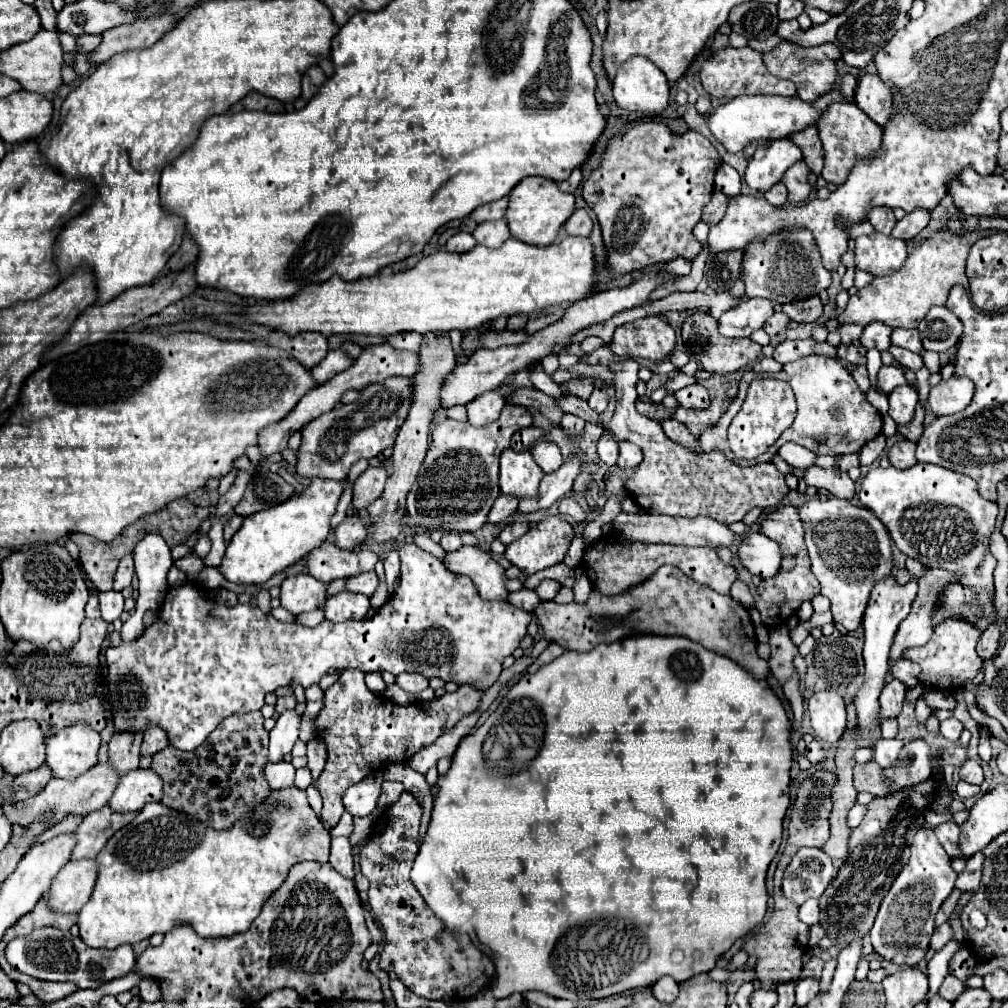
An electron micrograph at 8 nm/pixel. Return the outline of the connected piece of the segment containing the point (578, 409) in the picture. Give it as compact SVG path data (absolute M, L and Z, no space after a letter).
M563 394L561 398L555 398L557 406L563 408L564 413L570 413L583 418L585 421L593 421L599 419L599 414L589 408L586 400L581 400L577 396L567 396Z

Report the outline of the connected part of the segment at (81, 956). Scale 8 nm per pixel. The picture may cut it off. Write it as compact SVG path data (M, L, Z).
M39 928L29 936L11 940L5 948L5 956L15 970L27 976L51 982L73 982L79 988L99 988L113 978L129 974L135 964L135 954L129 944L117 946L113 950L95 950L89 948L79 936L57 928Z

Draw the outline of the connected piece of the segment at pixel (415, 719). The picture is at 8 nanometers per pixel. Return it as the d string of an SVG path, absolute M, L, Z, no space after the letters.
M343 670L339 680L325 690L325 706L315 718L317 736L325 742L325 748L327 748L325 770L313 782L315 788L321 794L321 798L323 798L321 816L331 826L335 826L339 822L343 810L345 810L342 802L343 794L351 784L361 782L365 776L379 770L379 766L407 762L419 748L433 744L445 730L451 730L463 716L475 712L475 708L479 706L479 700L481 700L479 690L475 690L471 686L459 686L457 692L451 692L451 694L445 692L441 698L433 698L429 702L413 702L413 704L407 704L407 706L399 706L399 704L391 704L391 700L387 700L385 696L373 694L365 686L365 674L361 670Z

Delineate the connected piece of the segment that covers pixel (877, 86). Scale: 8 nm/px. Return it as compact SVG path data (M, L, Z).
M865 74L855 92L855 104L879 126L887 126L893 116L893 92L877 74Z

